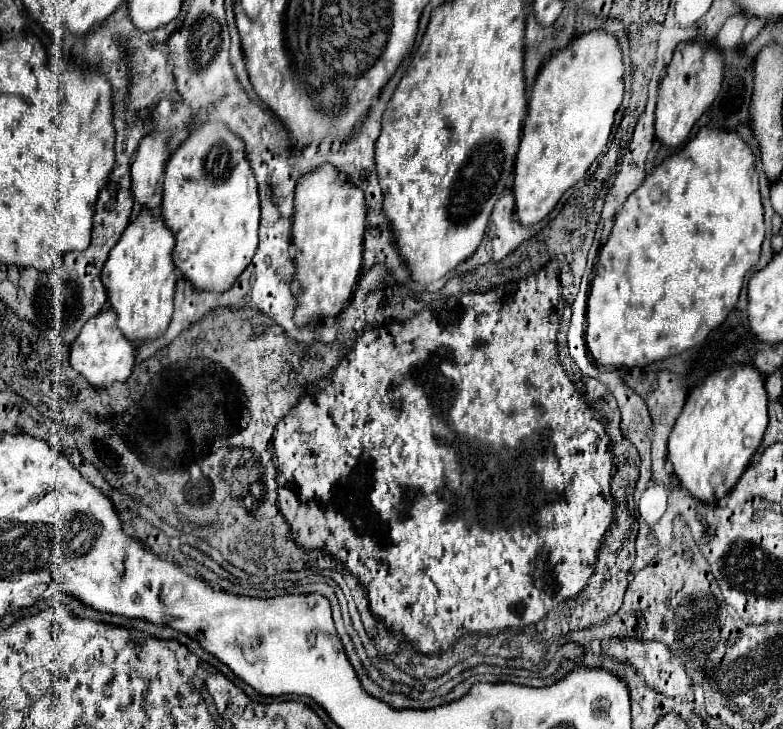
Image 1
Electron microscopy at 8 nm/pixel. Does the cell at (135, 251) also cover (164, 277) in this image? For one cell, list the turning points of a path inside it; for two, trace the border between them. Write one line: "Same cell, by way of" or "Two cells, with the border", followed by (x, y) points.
Same cell, by way of (160, 251)

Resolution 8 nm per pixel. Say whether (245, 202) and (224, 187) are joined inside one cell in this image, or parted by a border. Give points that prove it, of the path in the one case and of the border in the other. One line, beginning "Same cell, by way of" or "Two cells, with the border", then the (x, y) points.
Same cell, by way of (235, 197)

